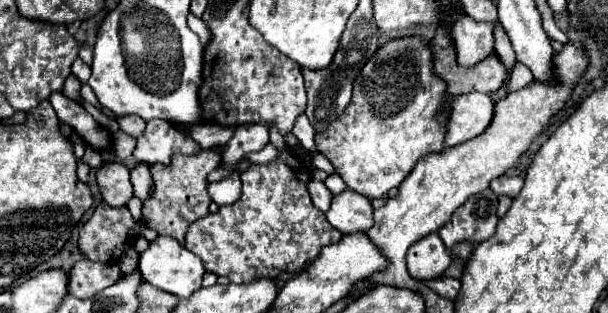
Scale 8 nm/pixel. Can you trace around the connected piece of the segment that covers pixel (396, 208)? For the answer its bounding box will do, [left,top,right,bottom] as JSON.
[348,42,588,296]

